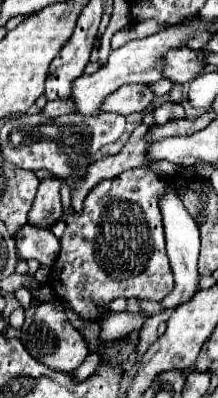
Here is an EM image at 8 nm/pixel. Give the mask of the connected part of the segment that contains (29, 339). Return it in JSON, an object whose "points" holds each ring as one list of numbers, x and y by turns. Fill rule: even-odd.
{"points":[[42,303,26,309,26,321,22,325,22,343,26,345,28,353,36,357,40,363,66,373,78,369,88,355,88,343,84,335,64,319,62,307,54,307,54,303]]}

